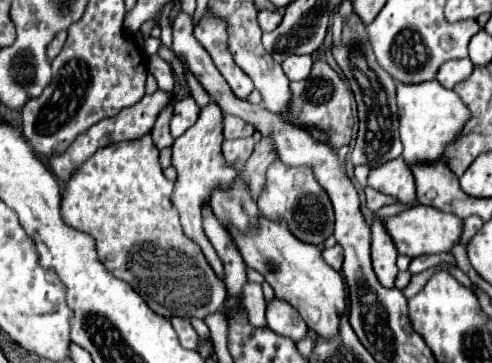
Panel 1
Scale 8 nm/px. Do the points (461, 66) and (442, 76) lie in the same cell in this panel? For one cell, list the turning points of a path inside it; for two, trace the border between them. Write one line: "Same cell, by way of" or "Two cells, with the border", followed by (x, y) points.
Same cell, by way of (446, 74)

